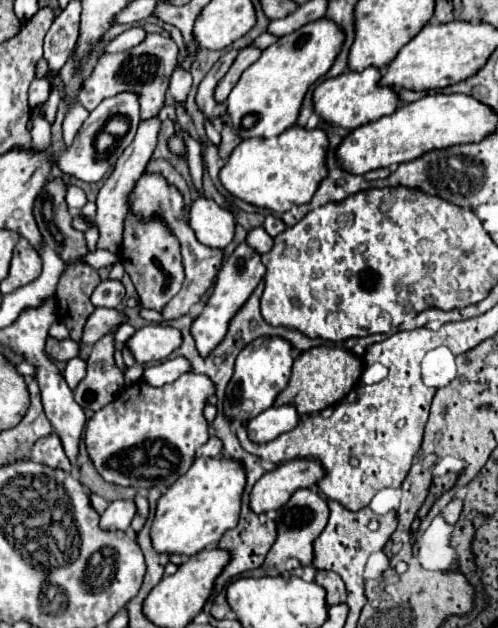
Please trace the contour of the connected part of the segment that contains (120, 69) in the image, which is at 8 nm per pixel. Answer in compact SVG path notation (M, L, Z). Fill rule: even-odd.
M148 34L138 46L126 52L102 54L90 78L84 80L78 92L78 102L86 110L92 110L96 108L96 104L100 104L100 100L108 96L116 96L118 92L124 92L124 90L138 92L140 94L140 118L146 120L148 116L154 116L156 112L160 112L168 84L170 84L170 76L176 66L178 66L176 42L172 38L162 38L160 34Z

